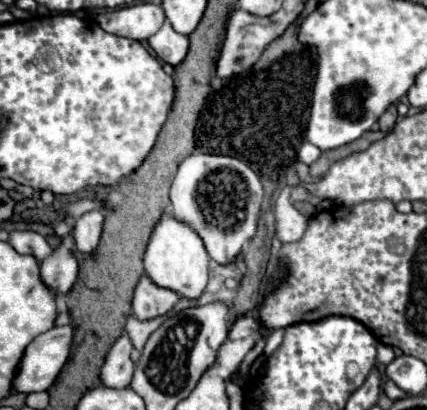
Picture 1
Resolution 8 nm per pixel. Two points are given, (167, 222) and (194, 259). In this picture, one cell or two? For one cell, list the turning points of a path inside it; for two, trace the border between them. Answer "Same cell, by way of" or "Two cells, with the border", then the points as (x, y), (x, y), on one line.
Same cell, by way of (186, 240)

